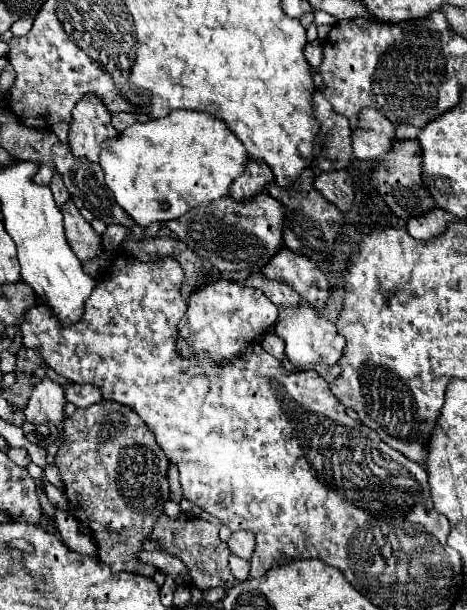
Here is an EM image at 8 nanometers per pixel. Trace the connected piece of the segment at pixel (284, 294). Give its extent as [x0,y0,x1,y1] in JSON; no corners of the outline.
[244,273,300,309]

